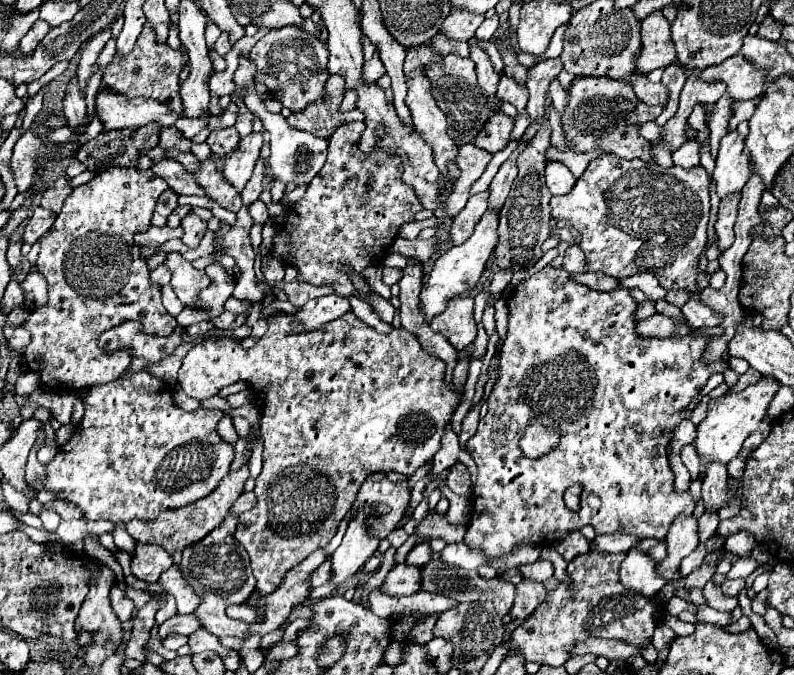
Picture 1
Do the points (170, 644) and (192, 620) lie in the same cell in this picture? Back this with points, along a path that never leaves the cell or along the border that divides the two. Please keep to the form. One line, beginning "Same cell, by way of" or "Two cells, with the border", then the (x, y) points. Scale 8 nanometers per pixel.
Two cells, with the border (162, 640), (175, 633), (189, 636)

